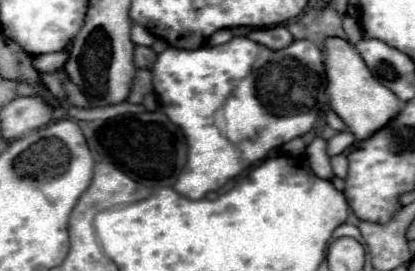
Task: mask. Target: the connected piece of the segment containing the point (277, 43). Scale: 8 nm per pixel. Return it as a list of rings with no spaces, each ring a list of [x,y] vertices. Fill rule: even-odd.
[[[272,26],[272,28],[256,28],[248,34],[250,40],[258,42],[258,44],[264,44],[272,50],[280,50],[282,46],[288,46],[294,38],[292,34],[284,28],[284,26]]]

